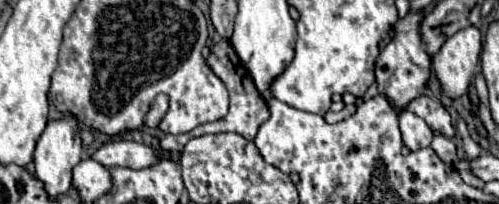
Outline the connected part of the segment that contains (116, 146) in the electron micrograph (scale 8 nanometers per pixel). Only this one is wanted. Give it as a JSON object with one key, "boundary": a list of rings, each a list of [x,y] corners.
{"boundary":[[[113,141],[105,143],[95,155],[95,161],[99,161],[105,167],[129,167],[129,169],[143,169],[143,167],[153,167],[159,163],[159,157],[155,155],[153,147],[135,143],[135,141]]]}

